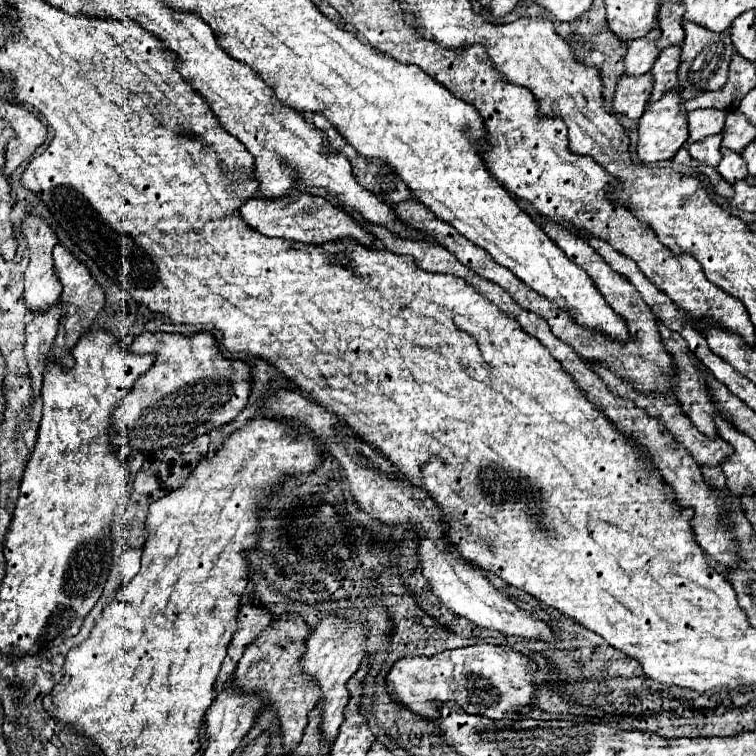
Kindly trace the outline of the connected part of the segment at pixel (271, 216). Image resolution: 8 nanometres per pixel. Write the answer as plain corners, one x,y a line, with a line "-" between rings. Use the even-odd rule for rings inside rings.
294,191
294,193
290,193
282,199
274,199
274,201
252,197
240,207
240,215
244,217
244,221
250,227
254,227
258,233
262,233
266,237
282,237
282,239
300,241
300,243
314,243
314,245
338,241
338,239
340,241
354,239
356,243
360,243
364,247
374,247
374,241
376,241
368,231
364,231
340,207
332,205
324,197
316,197
316,195
302,193
302,191

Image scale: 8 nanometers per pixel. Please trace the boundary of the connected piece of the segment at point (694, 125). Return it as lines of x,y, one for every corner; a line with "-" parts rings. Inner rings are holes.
718,109
688,111
686,119
688,119
688,133
690,135
688,135
688,141
684,143
684,147
690,143
696,143
696,141
702,141
710,135
720,133
724,127
724,117
726,117
726,113
718,111

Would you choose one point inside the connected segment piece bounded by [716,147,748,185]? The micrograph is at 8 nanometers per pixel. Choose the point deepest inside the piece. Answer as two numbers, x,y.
731,167

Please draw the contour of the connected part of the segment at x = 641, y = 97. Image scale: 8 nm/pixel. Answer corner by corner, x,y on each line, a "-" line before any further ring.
644,73
640,77
622,77
616,85
612,97
612,109
616,113
624,113
628,119
640,119
642,111
646,109
648,95
652,91
652,75

